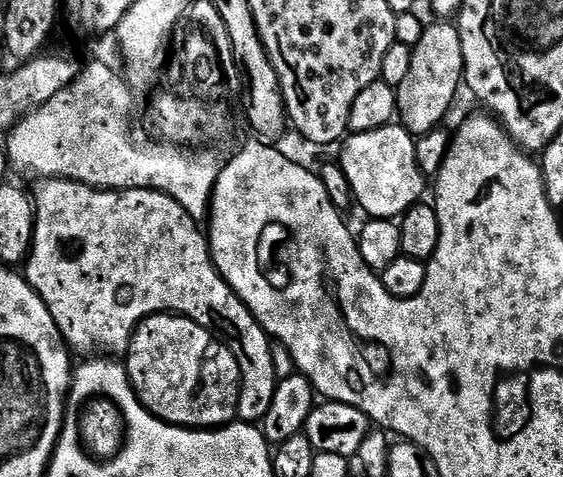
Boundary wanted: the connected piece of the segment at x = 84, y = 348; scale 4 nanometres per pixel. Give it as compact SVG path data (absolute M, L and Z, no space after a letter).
M44 178L39 181L36 192L34 191L34 203L36 206L36 233L32 237L32 251L29 252L26 261L26 279L42 298L42 302L50 310L54 322L58 326L60 335L64 337L65 344L73 353L88 352L84 354L107 354L112 358L120 358L127 353L131 346L133 332L139 324L148 316L160 313L175 313L192 319L212 335L227 344L237 359L241 368L240 406L239 419L244 422L263 421L267 411L274 402L274 396L278 379L274 368L274 344L270 337L265 334L263 326L254 318L254 314L245 304L240 301L235 290L224 281L222 274L217 270L216 263L212 260L212 253L208 247L208 237L198 229L197 221L192 219L191 214L186 211L173 196L166 192L155 192L153 188L121 188L119 190L101 190L92 188L89 184L83 184L77 180L62 180L59 178Z

